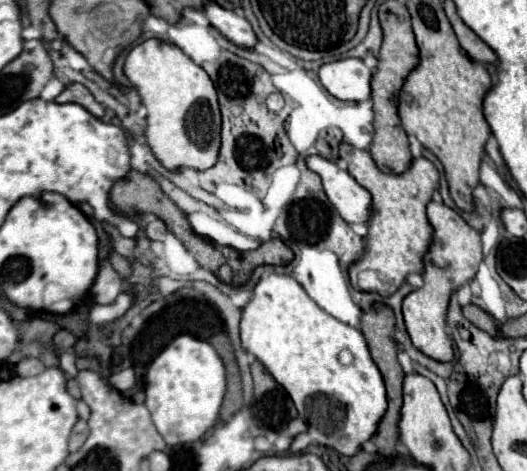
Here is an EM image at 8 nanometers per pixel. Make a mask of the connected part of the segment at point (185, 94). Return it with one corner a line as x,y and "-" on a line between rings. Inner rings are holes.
150,38
128,52
124,74
148,110
144,134
154,156
168,170
182,166
194,170
212,168
218,160
222,118
214,84
204,68
194,64
178,46

